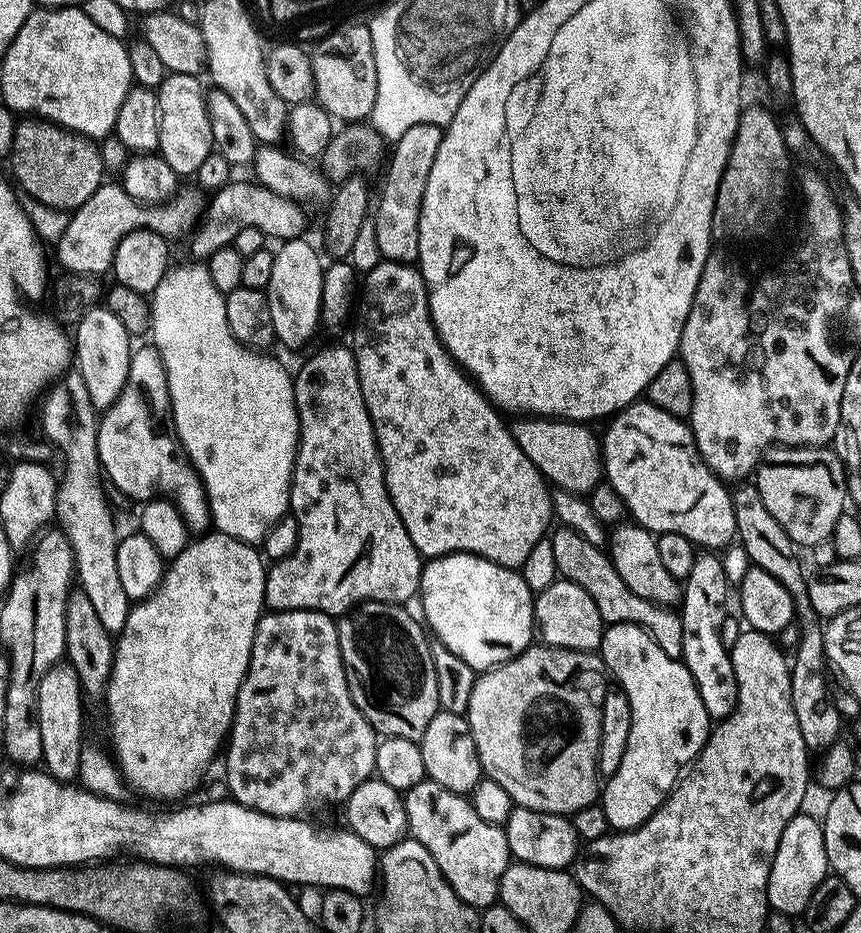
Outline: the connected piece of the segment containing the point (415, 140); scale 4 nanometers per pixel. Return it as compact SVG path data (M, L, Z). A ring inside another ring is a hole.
M419 124L410 126L402 138L394 141L396 148L392 152L392 161L388 164L388 172L383 173L384 189L380 192L380 201L374 204L374 220L376 216L376 248L385 261L394 264L415 265L419 261L418 254L418 222L422 198L426 194L426 178L430 178L430 166L434 166L434 157L438 155L438 146L444 137L444 128L439 124Z

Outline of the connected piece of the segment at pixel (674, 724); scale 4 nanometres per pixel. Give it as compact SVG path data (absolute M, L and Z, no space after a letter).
M609 624L604 629L604 637L598 649L598 655L604 660L604 667L614 677L615 683L629 698L629 706L632 711L633 724L630 726L629 741L626 742L626 750L622 756L622 762L619 763L617 772L607 777L606 783L602 788L602 807L606 810L606 818L608 819L609 829L612 830L631 830L640 824L645 824L651 816L653 816L661 804L668 799L668 793L676 787L676 781L680 779L682 773L695 760L696 755L704 748L705 742L708 741L710 731L710 717L706 706L702 706L702 698L698 694L698 686L694 682L694 678L690 674L690 670L685 666L683 659L675 660L670 658L670 654L666 654L666 650L662 650L662 646L658 646L658 642L654 642L654 638L644 628L639 628L636 624Z

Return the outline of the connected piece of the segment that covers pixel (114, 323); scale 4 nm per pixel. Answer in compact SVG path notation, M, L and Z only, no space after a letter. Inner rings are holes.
M94 306L83 315L76 336L74 332L74 360L77 365L80 363L78 374L88 391L89 402L96 410L107 410L126 386L134 344L125 326L109 308Z

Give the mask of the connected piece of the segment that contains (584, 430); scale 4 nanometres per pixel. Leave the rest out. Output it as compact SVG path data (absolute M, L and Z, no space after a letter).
M528 418L525 421L525 424L511 425L512 436L545 480L556 488L577 494L591 493L601 483L602 444L598 436L588 429L591 427L559 418Z

